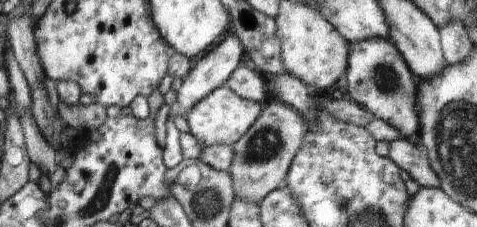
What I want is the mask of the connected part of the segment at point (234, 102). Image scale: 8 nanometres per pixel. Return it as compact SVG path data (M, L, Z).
M222 84L219 88L208 93L204 99L200 99L184 117L190 129L190 133L200 141L203 146L227 145L232 146L245 131L250 129L250 125L256 121L260 115L262 105L258 102L238 97L228 85Z

